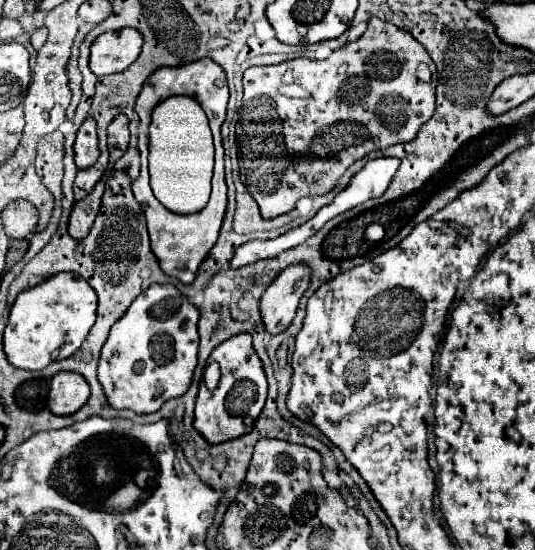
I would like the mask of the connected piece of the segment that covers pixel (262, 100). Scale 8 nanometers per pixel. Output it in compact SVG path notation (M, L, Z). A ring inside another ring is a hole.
M369 19L367 31L357 41L347 43L345 47L333 51L331 57L325 59L325 61L311 61L311 59L299 57L299 59L291 59L291 61L285 61L285 63L279 63L279 65L249 67L243 75L243 105L241 105L241 111L239 111L239 127L237 129L265 129L265 159L239 159L239 173L265 173L265 181L257 181L257 185L245 185L245 189L251 191L251 197L257 201L257 205L261 209L261 217L263 219L279 217L279 215L289 213L291 209L295 209L295 203L301 197L315 197L315 195L329 193L335 187L337 179L357 159L363 159L365 155L369 155L373 151L383 151L389 145L411 141L417 135L417 129L425 121L429 121L429 117L435 111L435 85L437 85L437 69L435 69L429 53L423 49L423 45L419 41L415 41L411 33L407 33L403 29L397 29L393 23L385 23L381 19ZM419 63L429 65L429 69L431 69L431 81L429 83L421 83L417 79L415 69L417 69Z

